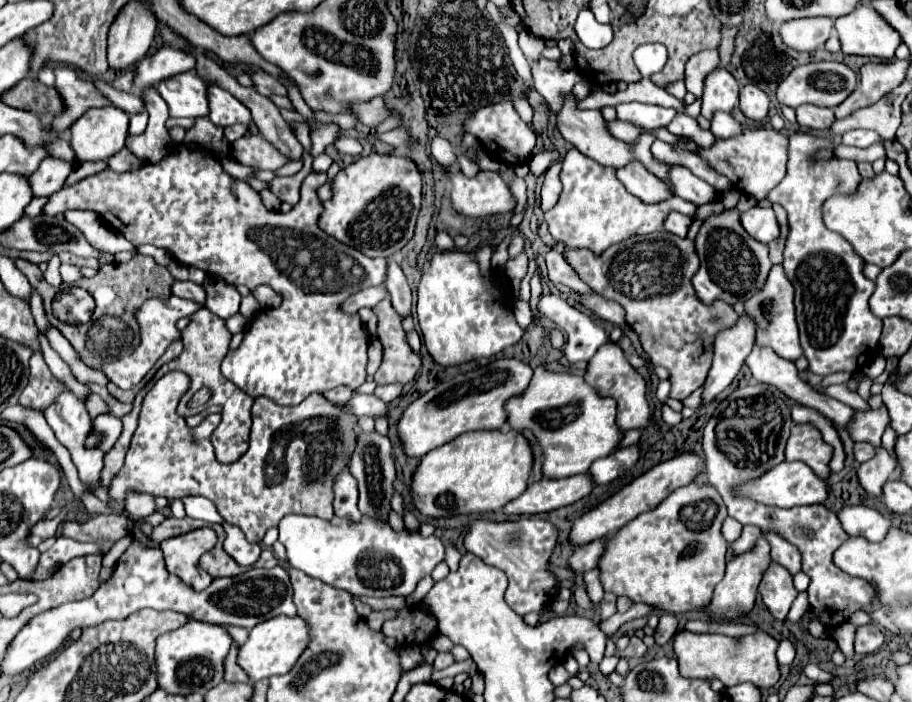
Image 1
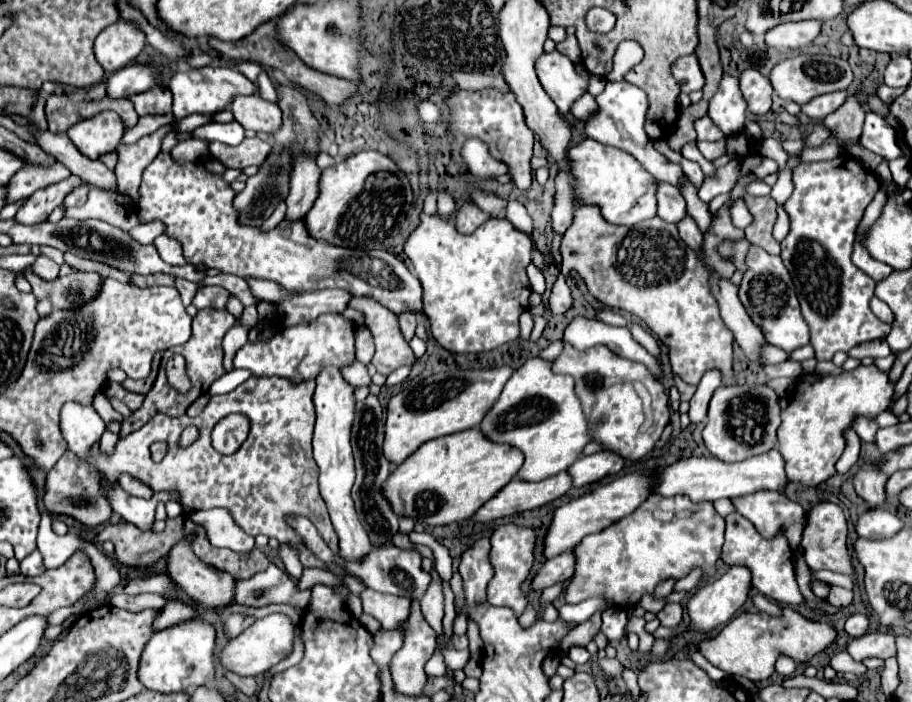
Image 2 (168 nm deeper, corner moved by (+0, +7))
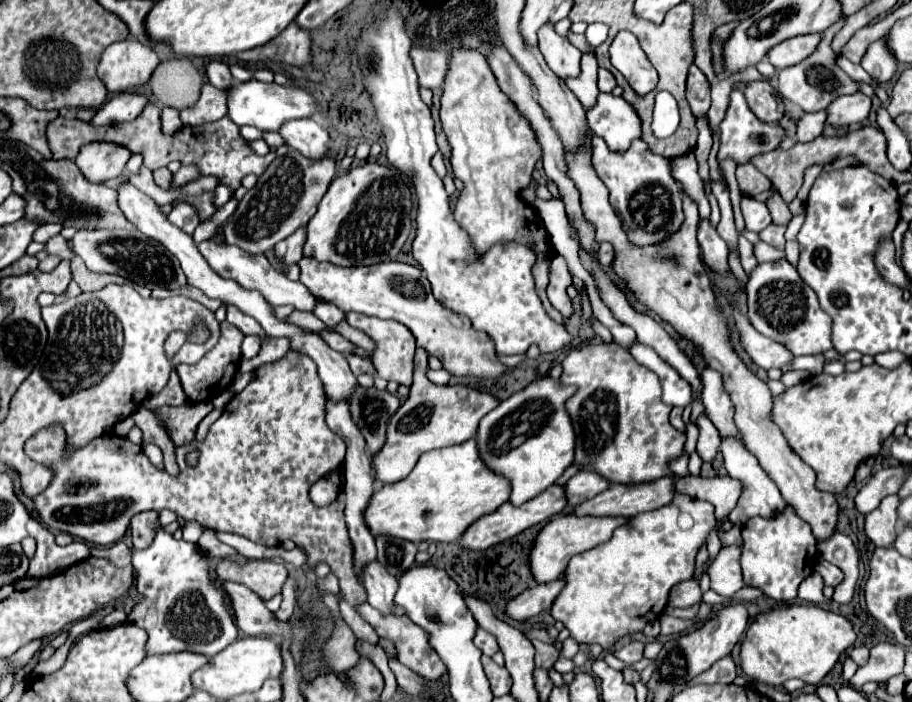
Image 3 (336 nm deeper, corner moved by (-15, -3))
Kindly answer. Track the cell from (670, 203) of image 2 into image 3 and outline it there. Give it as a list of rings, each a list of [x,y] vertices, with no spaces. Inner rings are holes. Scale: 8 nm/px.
[[[709,221],[699,223],[697,241],[703,253],[703,263],[717,275],[723,275],[723,277],[731,275],[731,267],[727,263],[727,257],[729,257],[727,243],[717,235],[717,229],[711,227]]]

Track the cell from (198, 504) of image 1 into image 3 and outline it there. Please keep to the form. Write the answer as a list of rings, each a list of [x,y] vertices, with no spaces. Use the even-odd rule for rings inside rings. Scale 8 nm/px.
[[[159,529],[147,549],[131,553],[131,563],[137,573],[141,599],[127,613],[127,623],[147,631],[147,655],[189,651],[213,657],[239,637],[227,605],[227,593],[221,583],[211,577],[211,565],[197,544],[176,540],[172,534]]]

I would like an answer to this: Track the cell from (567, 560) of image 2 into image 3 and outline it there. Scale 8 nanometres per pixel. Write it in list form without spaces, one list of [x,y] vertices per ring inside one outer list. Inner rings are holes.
[[[557,579],[547,585],[537,585],[533,589],[527,589],[521,595],[507,601],[505,615],[513,621],[527,621],[529,617],[549,609],[551,601],[555,599],[555,595],[559,595],[561,587],[563,587],[563,581]]]

